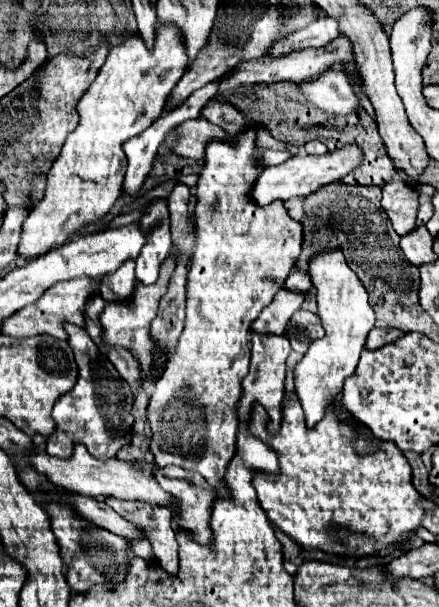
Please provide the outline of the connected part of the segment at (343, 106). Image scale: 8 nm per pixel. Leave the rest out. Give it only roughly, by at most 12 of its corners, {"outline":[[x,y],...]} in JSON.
{"outline":[[343,70],[299,86],[333,116],[361,106]]}

